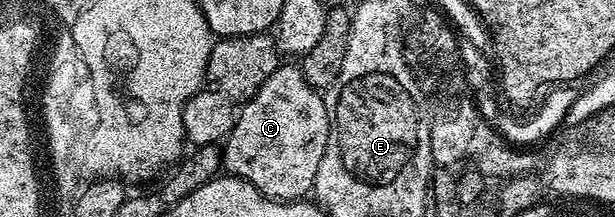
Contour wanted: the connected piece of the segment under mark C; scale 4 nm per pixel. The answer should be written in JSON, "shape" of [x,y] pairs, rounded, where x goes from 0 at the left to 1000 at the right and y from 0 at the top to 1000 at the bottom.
{"shape":[[[457,295],[390,507],[387,567],[361,668],[363,774],[376,811],[405,834],[423,889],[447,926],[485,926],[499,912],[509,885],[517,751],[524,751],[524,714],[530,696],[535,571],[533,498],[527,484],[522,415],[498,382],[491,327],[480,295]]]}

